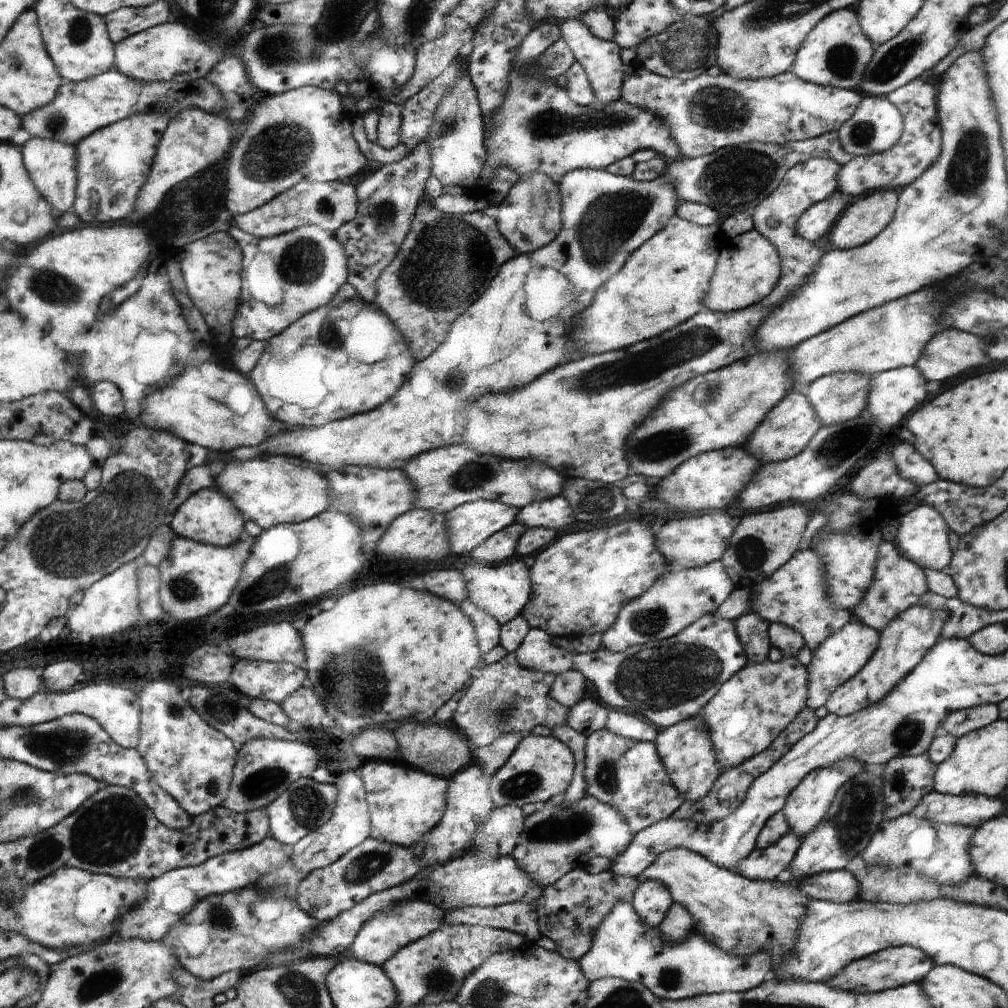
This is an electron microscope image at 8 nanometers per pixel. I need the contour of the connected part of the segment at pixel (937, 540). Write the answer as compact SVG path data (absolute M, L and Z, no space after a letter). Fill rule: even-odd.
M916 504L916 508L904 514L900 520L898 528L893 532L894 541L898 552L908 561L912 561L920 568L928 568L942 571L944 566L948 566L952 557L952 550L948 546L948 526L944 522L945 518L940 516L940 512L931 505Z

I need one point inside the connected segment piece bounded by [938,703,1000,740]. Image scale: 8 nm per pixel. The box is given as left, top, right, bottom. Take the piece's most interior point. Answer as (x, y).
(958, 723)

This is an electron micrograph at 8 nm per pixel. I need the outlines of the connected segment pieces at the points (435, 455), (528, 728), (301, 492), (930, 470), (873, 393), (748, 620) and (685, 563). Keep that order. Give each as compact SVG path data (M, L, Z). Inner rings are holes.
M447 445L445 448L432 449L412 459L401 469L412 480L416 489L416 509L428 510L439 514L448 513L463 505L474 504L479 499L500 500L503 504L517 507L519 510L529 503L536 503L564 492L566 478L534 460L511 460L493 456L491 453L480 453L478 449L467 445Z
M515 652L508 653L494 664L482 666L482 674L469 685L468 692L458 702L454 712L454 724L473 747L490 746L497 739L508 734L524 738L531 735L536 726L549 729L566 725L568 708L551 697L555 676L533 669L526 669L519 664Z
M236 455L234 460L217 476L217 487L238 505L248 521L266 531L281 523L300 523L324 513L328 506L326 475L314 474L309 468L300 468L292 462L272 462L272 458Z
M900 442L892 457L898 462L899 472L920 487L940 479L935 466L909 443Z
M899 367L880 374L872 375L870 394L866 411L880 427L898 424L906 414L918 408L926 400L926 378L922 370L912 367Z
M749 610L734 621L736 633L743 642L748 660L754 663L766 661L769 658L771 641L769 638L769 625L756 612Z
M720 512L670 520L664 526L657 528L656 541L660 553L667 558L672 569L702 567L721 561L734 530L732 520L733 518L730 518L728 514L720 514Z

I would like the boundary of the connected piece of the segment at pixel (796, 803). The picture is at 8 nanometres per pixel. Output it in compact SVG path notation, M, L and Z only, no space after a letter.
M843 759L839 762L834 762L830 767L821 767L810 772L799 787L791 793L782 811L790 824L790 830L800 836L801 840L810 834L810 832L824 820L828 808L831 807L835 799L836 792L838 792L849 779L852 779L863 771L863 765L864 764L853 759Z

